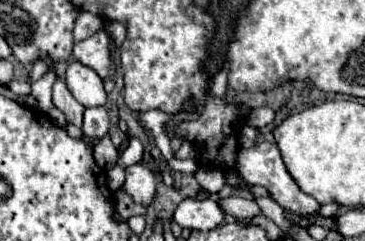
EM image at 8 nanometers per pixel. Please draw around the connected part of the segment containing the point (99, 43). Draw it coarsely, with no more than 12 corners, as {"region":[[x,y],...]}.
{"region":[[105,30],[73,46],[73,56],[109,76],[111,56]]}

